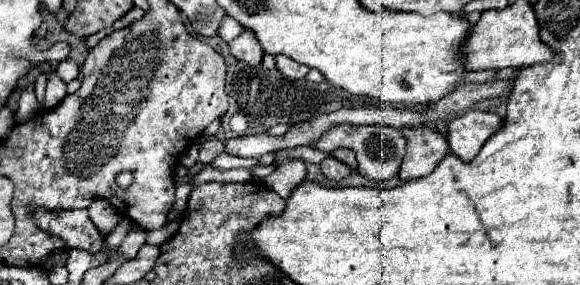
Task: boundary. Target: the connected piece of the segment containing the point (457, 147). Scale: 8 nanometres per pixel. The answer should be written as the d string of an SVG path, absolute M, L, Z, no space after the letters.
M470 111L462 117L456 117L448 125L448 143L454 155L458 155L464 163L472 161L480 147L502 127L502 119L496 113L486 111Z

